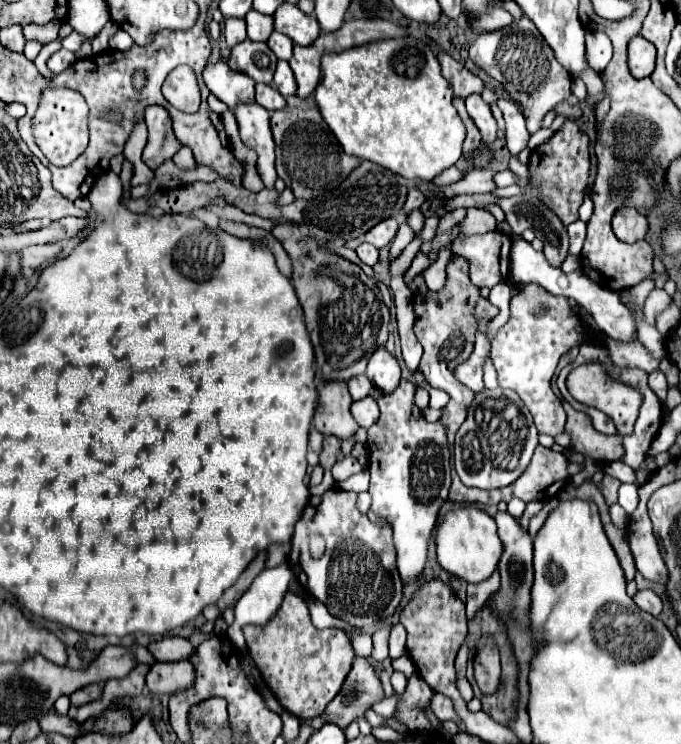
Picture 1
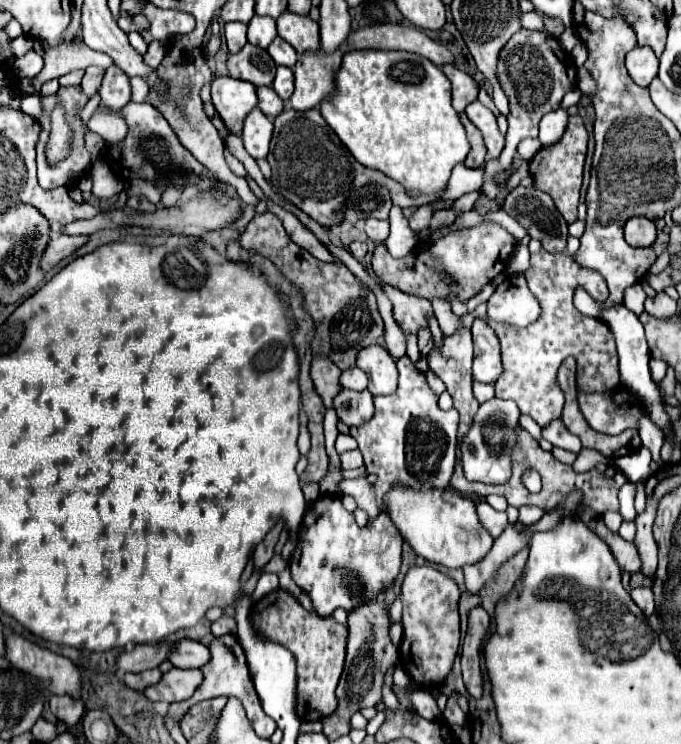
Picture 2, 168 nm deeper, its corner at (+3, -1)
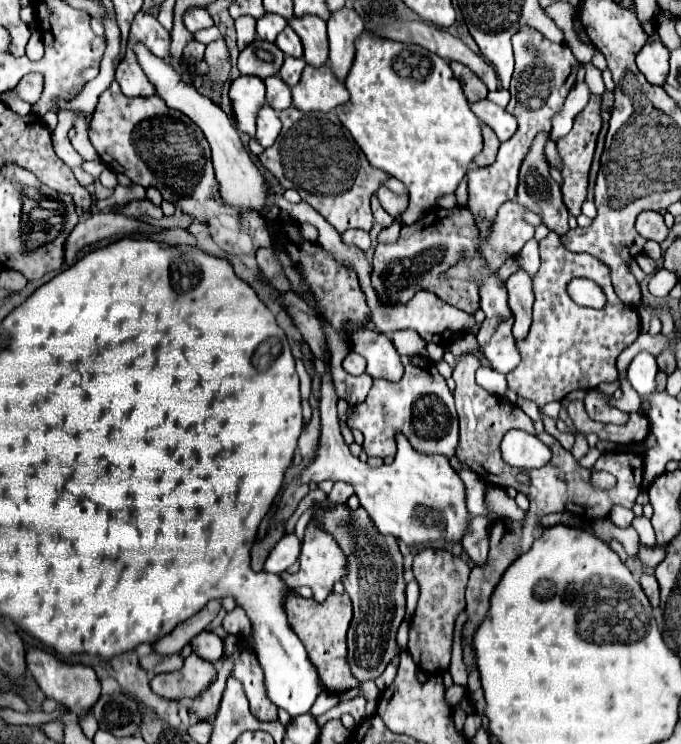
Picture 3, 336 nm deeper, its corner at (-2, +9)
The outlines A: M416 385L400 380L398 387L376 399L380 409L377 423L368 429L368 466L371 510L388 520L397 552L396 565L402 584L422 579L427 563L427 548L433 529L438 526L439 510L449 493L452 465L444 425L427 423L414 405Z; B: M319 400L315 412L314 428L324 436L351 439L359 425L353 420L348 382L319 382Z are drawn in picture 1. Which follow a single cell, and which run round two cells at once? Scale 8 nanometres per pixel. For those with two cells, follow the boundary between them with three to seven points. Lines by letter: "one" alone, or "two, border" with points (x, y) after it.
A: one
B: one

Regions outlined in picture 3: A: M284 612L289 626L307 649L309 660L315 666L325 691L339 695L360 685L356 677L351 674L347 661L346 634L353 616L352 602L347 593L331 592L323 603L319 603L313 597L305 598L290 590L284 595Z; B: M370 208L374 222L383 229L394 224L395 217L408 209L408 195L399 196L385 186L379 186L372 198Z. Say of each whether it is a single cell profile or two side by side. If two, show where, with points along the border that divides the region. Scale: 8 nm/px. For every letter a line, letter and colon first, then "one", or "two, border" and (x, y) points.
A: one
B: two, border (375, 195), (378, 204), (394, 219)

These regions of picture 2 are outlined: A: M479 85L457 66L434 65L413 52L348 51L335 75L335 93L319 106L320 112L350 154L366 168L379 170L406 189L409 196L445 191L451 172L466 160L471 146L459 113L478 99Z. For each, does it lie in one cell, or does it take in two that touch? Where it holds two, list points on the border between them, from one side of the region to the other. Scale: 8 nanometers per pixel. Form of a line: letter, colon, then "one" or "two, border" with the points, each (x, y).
A: two, border (441, 67), (441, 71), (449, 79), (450, 103), (459, 112)

